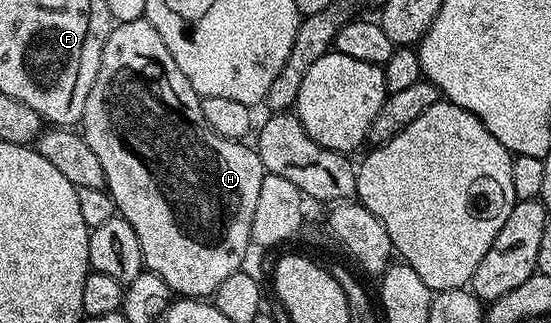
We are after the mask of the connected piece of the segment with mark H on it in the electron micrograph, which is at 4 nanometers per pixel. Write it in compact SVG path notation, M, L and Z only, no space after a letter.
M146 17L137 21L125 21L115 23L112 26L109 37L105 41L105 49L101 49L101 65L97 69L97 79L93 81L93 87L89 89L89 97L85 97L85 109L81 124L83 140L97 153L97 161L101 161L101 169L105 173L105 189L113 197L116 212L133 225L133 233L137 233L137 241L141 241L141 253L143 265L146 270L157 273L165 285L176 296L203 299L214 296L217 285L225 281L234 271L244 266L243 258L247 250L252 250L251 226L253 225L253 213L257 210L257 196L261 193L261 181L265 174L263 162L258 150L254 146L246 147L246 142L237 139L226 139L216 133L205 121L203 116L203 104L200 92L189 85L187 75L181 73L177 61L173 61L173 53L165 49L163 35L157 33L157 29Z

